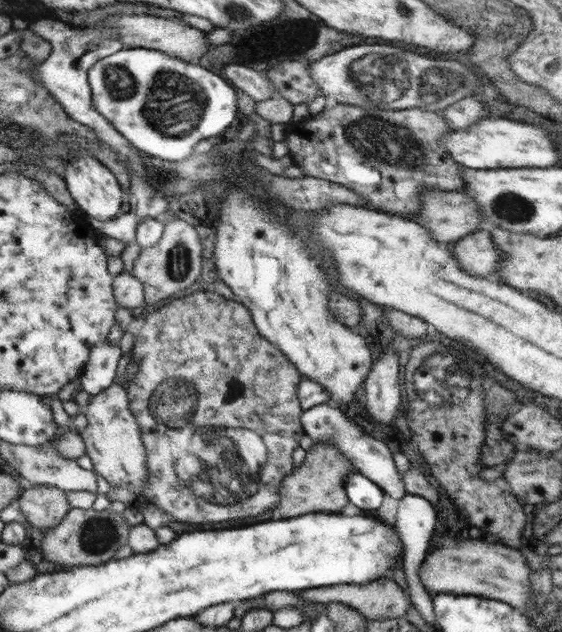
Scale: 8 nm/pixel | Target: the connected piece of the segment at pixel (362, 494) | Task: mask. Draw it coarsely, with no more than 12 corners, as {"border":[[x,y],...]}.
{"border":[[359,471],[346,478],[355,511],[377,510],[383,488]]}

